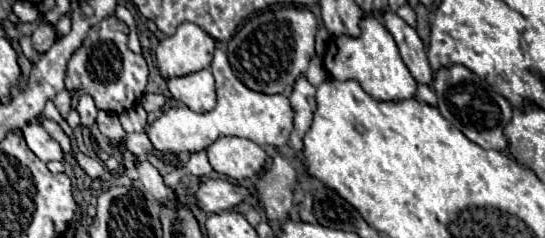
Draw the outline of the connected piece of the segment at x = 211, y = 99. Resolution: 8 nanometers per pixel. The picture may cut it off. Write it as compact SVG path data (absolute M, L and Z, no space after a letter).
M209 70L167 78L167 86L171 96L193 112L209 112L215 108L215 82Z

